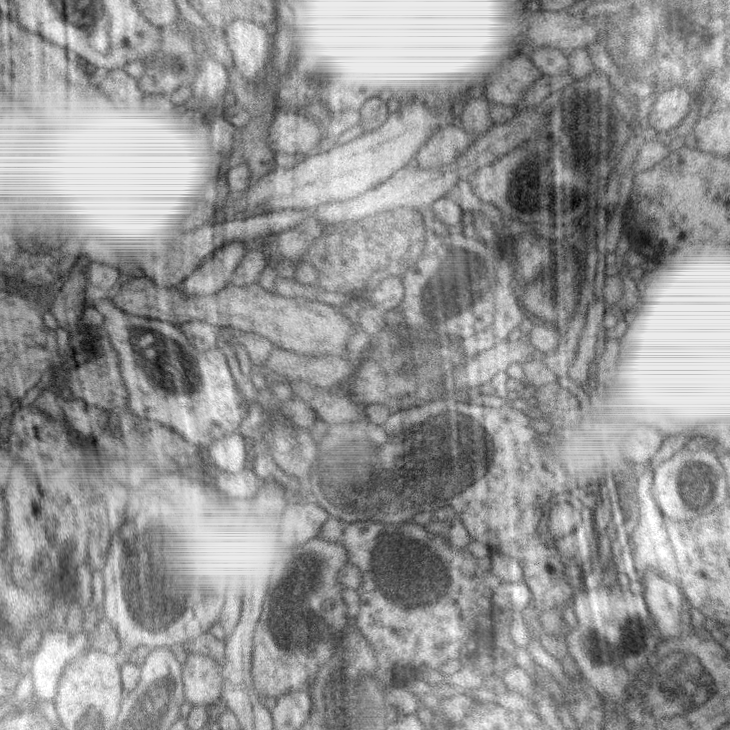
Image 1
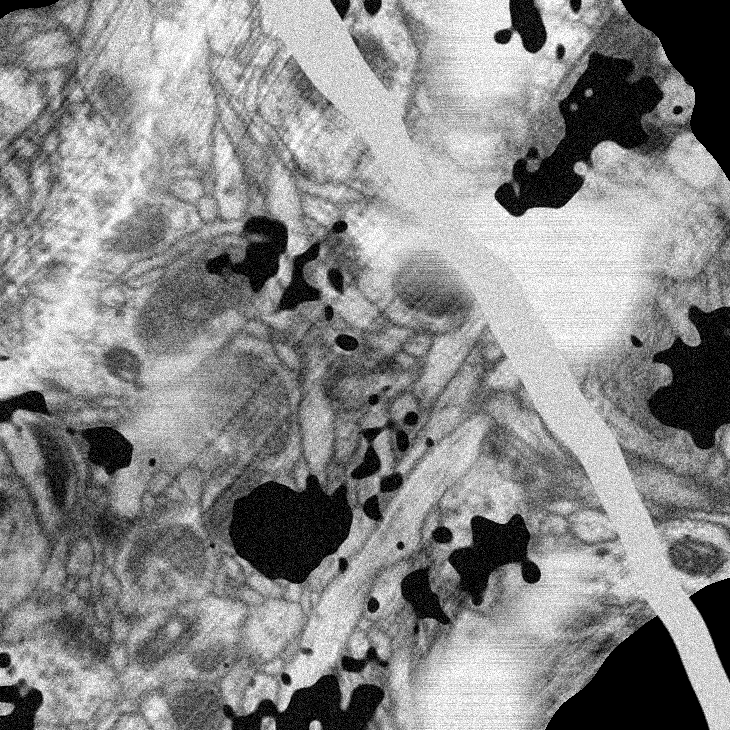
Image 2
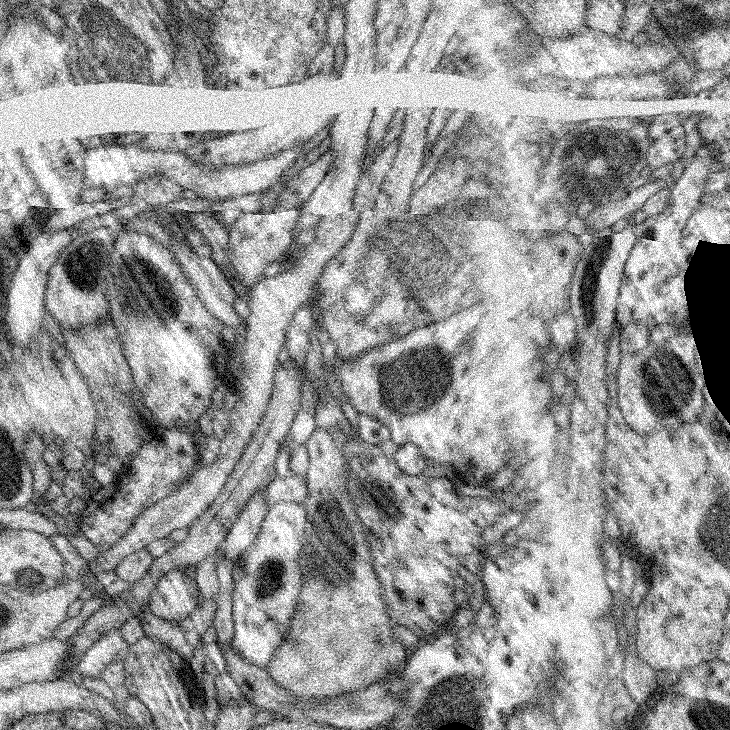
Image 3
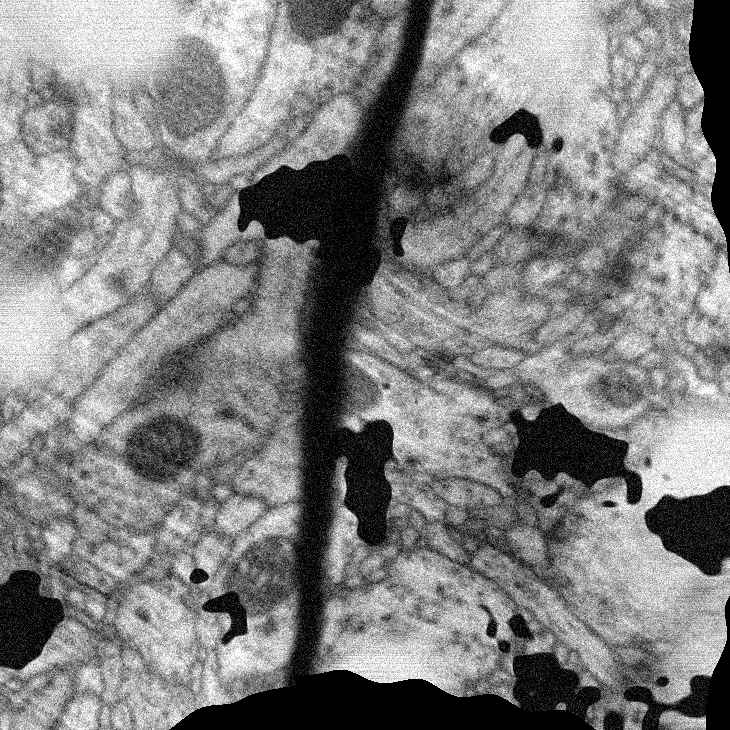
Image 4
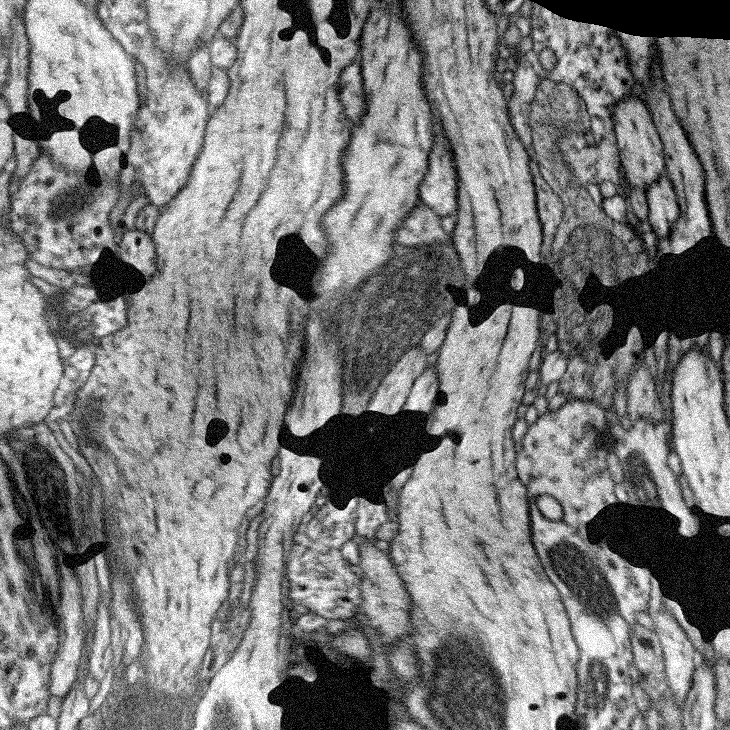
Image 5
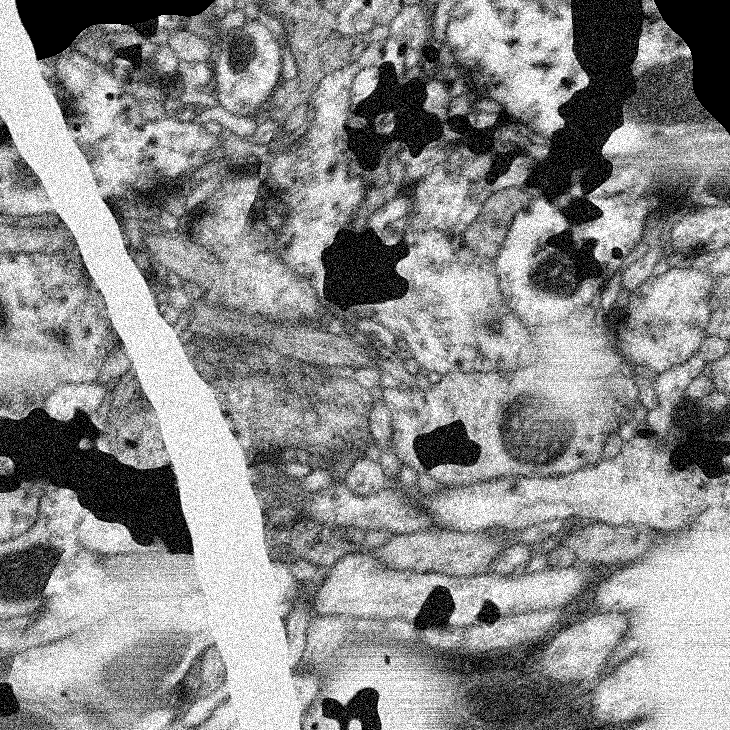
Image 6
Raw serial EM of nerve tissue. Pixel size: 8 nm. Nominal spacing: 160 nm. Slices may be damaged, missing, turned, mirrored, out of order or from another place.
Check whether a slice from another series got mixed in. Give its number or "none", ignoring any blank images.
5

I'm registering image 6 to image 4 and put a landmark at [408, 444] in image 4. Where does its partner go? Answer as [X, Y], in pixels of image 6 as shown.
[344, 178]

